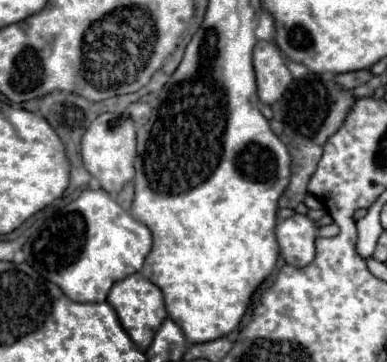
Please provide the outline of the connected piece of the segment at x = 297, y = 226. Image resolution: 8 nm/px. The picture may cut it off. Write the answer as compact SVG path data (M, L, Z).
M294 213L292 217L280 221L276 225L276 239L286 263L304 267L314 259L316 225L306 215Z

